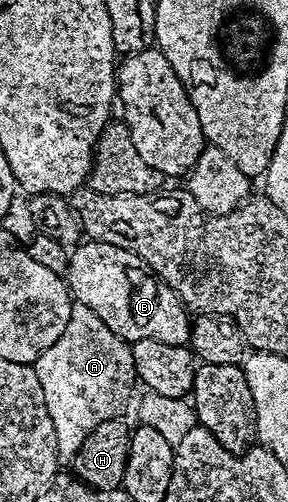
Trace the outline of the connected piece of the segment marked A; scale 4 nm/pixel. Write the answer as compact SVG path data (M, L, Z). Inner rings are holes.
M77 301L72 304L70 321L65 331L52 347L48 347L39 356L33 364L33 369L42 384L47 411L50 412L50 419L54 422L59 457L64 463L76 457L83 440L98 423L109 421L110 418L122 413L121 410L125 407L137 378L131 346L114 335L94 311Z

